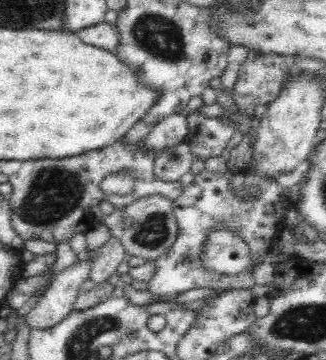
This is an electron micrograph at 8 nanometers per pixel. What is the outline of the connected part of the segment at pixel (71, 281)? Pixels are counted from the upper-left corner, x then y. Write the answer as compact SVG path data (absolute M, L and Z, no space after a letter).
M82 255L78 262L59 272L22 322L32 331L39 331L50 329L63 320L72 311L81 285L90 278L91 270L92 260Z

